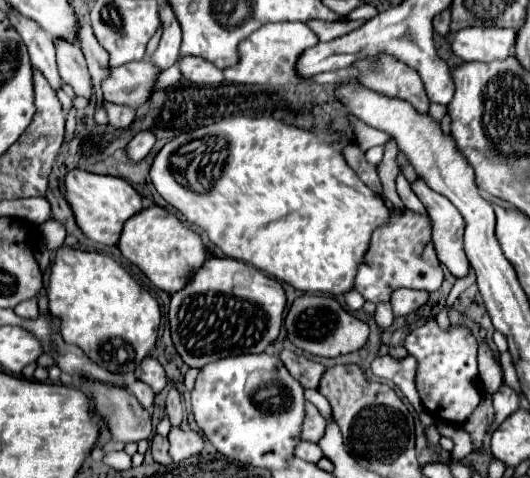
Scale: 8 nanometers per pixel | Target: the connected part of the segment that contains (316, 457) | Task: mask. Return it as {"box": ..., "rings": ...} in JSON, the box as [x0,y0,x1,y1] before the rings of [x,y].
{"box":[295,440,325,462],"rings":[[[303,440],[303,442],[299,442],[299,450],[295,450],[295,454],[297,454],[297,458],[303,458],[303,460],[307,460],[307,462],[319,462],[325,454],[323,454],[323,450],[319,448],[319,444],[313,444],[313,442],[307,442],[307,440]]]}

